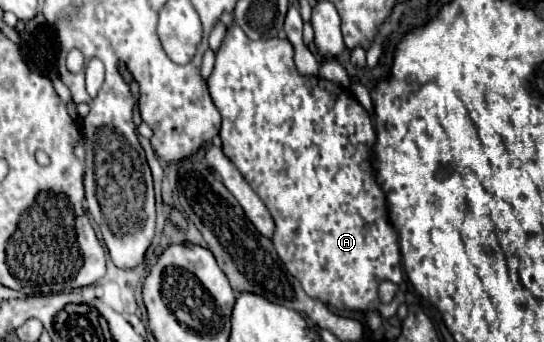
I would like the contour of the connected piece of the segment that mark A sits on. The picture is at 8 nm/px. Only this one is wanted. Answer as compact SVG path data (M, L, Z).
M237 24L227 30L225 40L223 40L223 44L221 44L221 48L215 56L215 68L213 68L213 74L209 76L207 84L209 84L213 104L217 106L217 110L221 112L221 118L223 118L223 124L221 124L221 130L219 130L219 136L223 140L223 152L239 168L243 178L249 182L249 186L259 194L263 204L269 208L269 212L275 220L275 226L277 226L275 236L273 236L273 244L275 244L275 250L277 250L279 258L283 260L285 268L301 282L303 290L311 298L317 298L317 300L333 306L333 308L339 308L339 310L361 310L361 312L377 310L377 312L383 314L385 320L393 318L399 304L403 302L403 294L397 292L395 298L389 304L381 304L379 296L377 296L377 288L383 280L391 280L395 284L401 284L401 280L403 280L399 234L395 232L395 228L389 220L387 198L385 198L385 192L381 190L381 186L377 184L377 172L373 168L373 162L375 162L375 156L373 156L375 128L373 128L369 112L355 98L351 98L345 88L337 86L335 82L329 82L329 80L319 78L319 76L301 76L295 68L293 48L291 48L289 40L271 38L271 40L253 42L245 36L245 32Z

